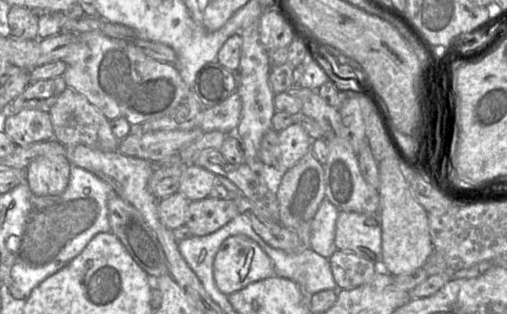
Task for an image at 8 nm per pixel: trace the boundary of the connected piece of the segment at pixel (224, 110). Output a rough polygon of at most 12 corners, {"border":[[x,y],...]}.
{"border":[[237,91],[203,108],[199,127],[234,134],[242,114]]}

